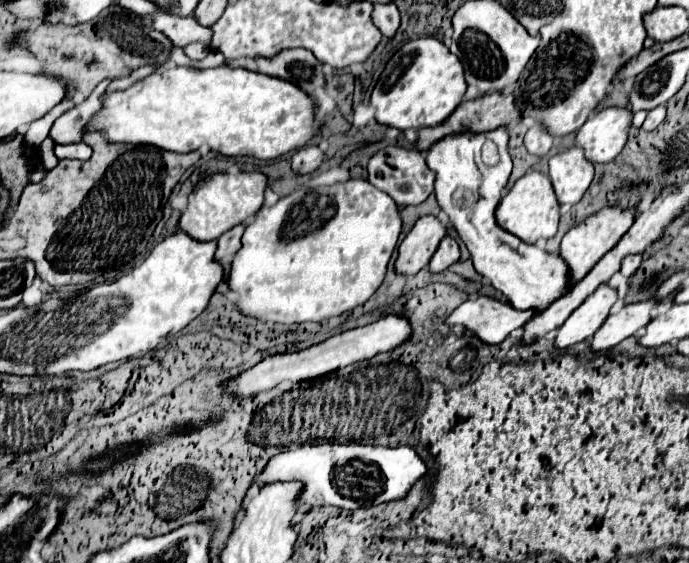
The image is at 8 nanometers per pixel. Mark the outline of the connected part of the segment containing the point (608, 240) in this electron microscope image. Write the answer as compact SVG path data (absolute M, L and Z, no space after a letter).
M605 208L605 210L599 210L597 214L589 216L579 226L571 228L563 236L559 256L563 256L563 260L567 260L567 264L571 264L571 272L575 272L575 284L579 280L583 280L585 274L603 258L603 254L609 252L621 240L621 236L631 228L631 224L633 224L633 210Z

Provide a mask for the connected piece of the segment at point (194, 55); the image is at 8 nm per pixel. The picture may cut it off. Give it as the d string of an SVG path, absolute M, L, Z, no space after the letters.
M195 42L195 44L189 44L187 48L185 48L185 54L191 58L191 60L203 60L207 54L209 54L209 46L205 46L205 44L201 44L201 42Z

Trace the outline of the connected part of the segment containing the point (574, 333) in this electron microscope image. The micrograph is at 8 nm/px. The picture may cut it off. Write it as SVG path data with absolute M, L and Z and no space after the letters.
M607 282L601 284L557 330L555 346L563 350L591 338L603 326L603 320L609 316L611 306L617 302L617 298L619 296L615 288L611 288Z

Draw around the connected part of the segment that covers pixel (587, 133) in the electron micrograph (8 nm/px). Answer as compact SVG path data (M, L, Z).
M609 106L597 112L593 118L589 118L577 132L577 146L585 150L585 156L591 162L611 162L627 144L629 128L631 128L633 112L627 106Z

